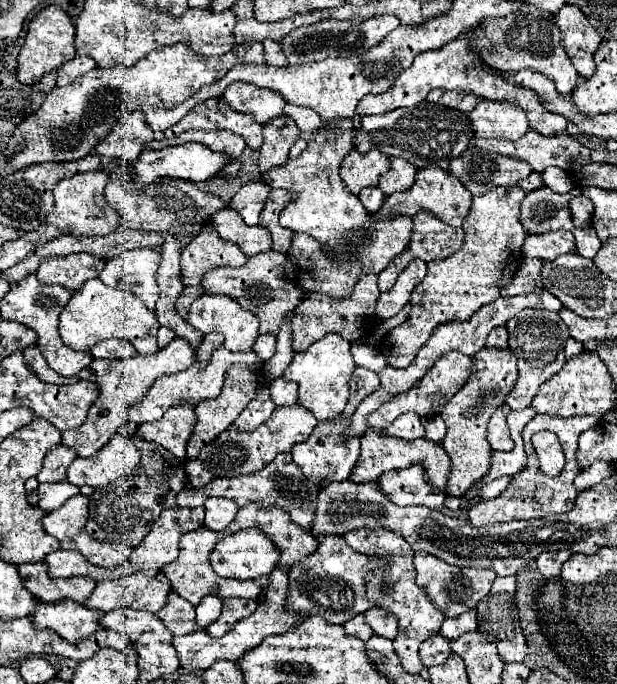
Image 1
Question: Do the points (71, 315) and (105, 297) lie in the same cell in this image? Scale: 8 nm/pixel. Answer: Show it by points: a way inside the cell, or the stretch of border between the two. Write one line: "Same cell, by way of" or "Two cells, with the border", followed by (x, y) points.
Same cell, by way of (89, 316)

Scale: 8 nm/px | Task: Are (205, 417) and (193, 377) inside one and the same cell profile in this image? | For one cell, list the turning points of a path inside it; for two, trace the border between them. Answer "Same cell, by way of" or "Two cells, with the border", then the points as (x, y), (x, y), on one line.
Two cells, with the border (195, 405), (203, 403), (204, 400), (216, 399), (220, 395), (225, 373), (232, 364), (245, 364), (245, 367), (259, 370)

